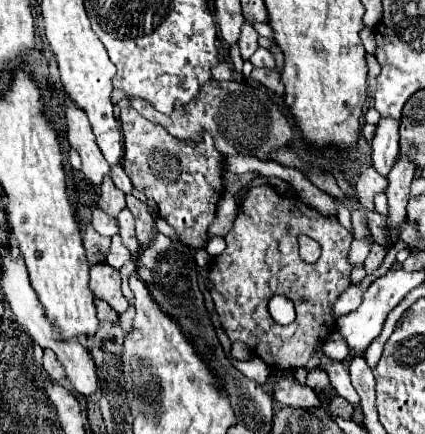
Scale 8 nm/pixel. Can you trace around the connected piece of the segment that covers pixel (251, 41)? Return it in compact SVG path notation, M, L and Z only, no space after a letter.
M245 23L245 25L241 27L241 37L239 37L239 47L241 47L241 57L243 57L243 59L249 59L249 57L255 53L255 49L257 49L257 39L259 39L259 35L257 35L257 31L253 29L253 25L251 25L251 23Z

